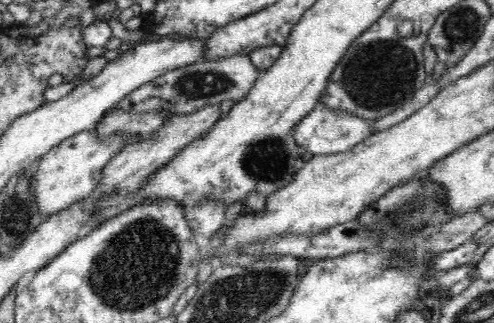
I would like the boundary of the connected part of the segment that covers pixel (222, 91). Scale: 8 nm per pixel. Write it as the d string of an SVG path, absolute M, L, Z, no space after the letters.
M243 54L231 55L231 57L225 57L225 59L219 59L217 61L195 62L190 66L163 73L161 77L157 77L157 79L153 79L153 81L141 85L139 89L132 91L128 97L125 97L123 101L119 101L117 105L112 109L109 109L103 116L106 116L109 112L116 110L117 108L135 110L139 113L153 110L157 110L158 112L159 110L163 110L163 112L173 112L173 115L189 115L195 113L195 111L199 111L201 107L220 104L221 101L227 101L227 99L229 99L229 101L235 101L236 104L247 95L248 91L251 91L251 87L253 87L255 81L257 81L260 72L261 70L258 70L257 66L251 62L249 55Z

